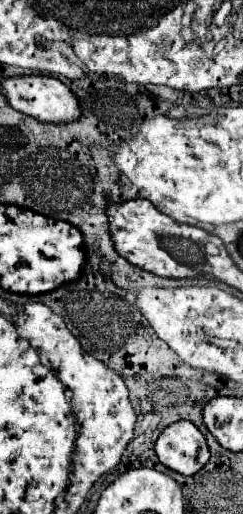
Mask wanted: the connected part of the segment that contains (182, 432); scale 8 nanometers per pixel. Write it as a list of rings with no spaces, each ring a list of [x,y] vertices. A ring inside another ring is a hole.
[[[177,421],[159,435],[155,455],[171,471],[195,475],[209,461],[209,447],[203,433],[191,421]]]

